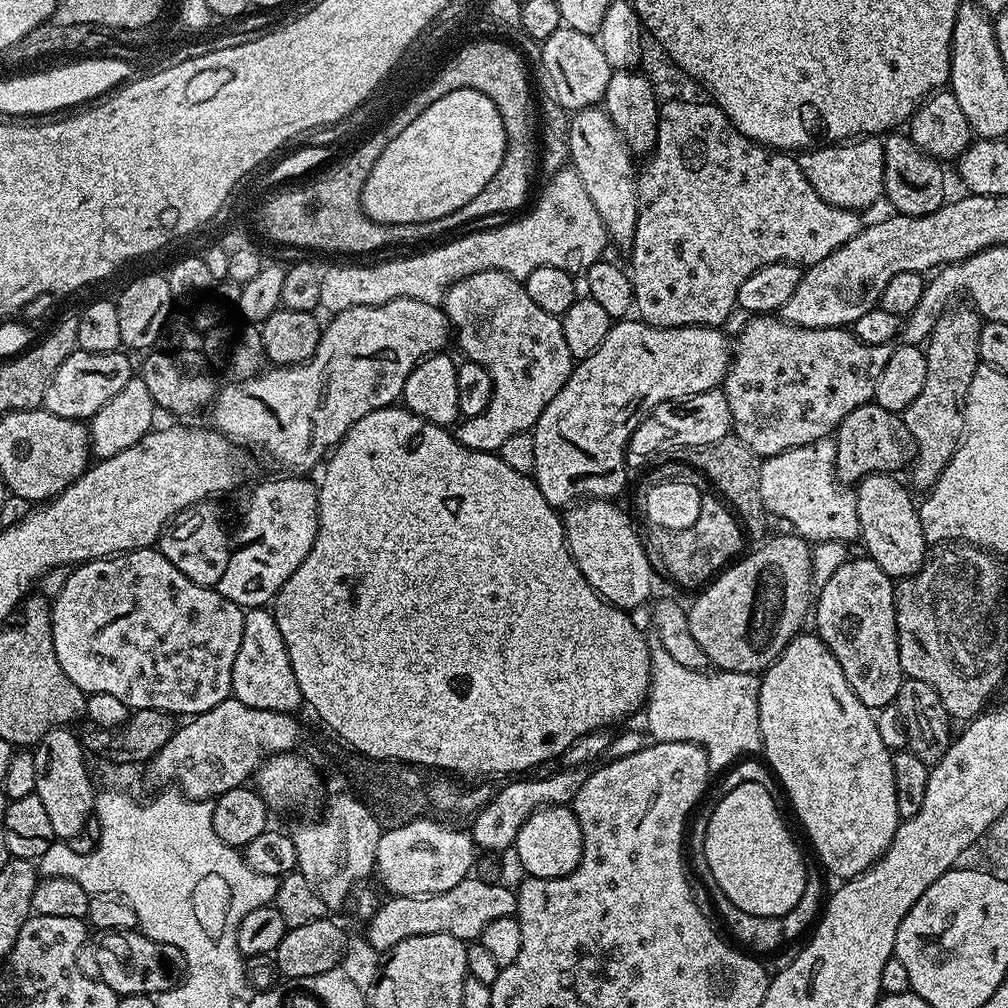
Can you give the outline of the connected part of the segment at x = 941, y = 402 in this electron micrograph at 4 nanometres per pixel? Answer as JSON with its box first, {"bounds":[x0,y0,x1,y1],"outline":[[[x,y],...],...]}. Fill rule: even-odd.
{"bounds":[902,306,982,490],"outline":[[[953,306],[941,314],[932,327],[924,357],[926,358],[926,386],[918,398],[902,414],[906,430],[910,430],[916,450],[910,465],[913,489],[931,490],[946,466],[954,458],[964,438],[964,407],[970,390],[970,382],[976,369],[981,367],[980,326],[982,317],[971,306]]]}

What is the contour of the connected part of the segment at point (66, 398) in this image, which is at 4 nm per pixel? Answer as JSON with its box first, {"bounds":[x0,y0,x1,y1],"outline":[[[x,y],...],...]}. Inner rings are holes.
{"bounds":[42,350,134,421],"outline":[[[120,350],[72,352],[70,358],[66,358],[62,366],[58,366],[54,378],[50,378],[50,386],[46,386],[42,406],[50,414],[58,414],[58,418],[87,421],[98,410],[102,410],[102,406],[106,406],[106,402],[110,402],[110,398],[114,398],[114,394],[118,394],[118,390],[122,390],[128,380],[133,379],[134,364],[132,368],[131,362],[123,354],[125,355]]]}

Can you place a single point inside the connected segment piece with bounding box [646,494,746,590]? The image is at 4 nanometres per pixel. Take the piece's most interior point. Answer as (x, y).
(692, 557)

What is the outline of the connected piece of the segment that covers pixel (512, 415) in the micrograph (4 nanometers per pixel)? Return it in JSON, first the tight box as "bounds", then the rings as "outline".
{"bounds":[442,272,574,453],"outline":[[[479,272],[462,278],[457,284],[448,288],[442,301],[444,315],[448,318],[451,331],[454,333],[454,344],[465,353],[467,359],[478,366],[487,368],[492,383],[490,402],[486,410],[477,416],[461,419],[455,425],[454,435],[458,443],[475,452],[499,453],[502,442],[514,434],[531,432],[538,418],[542,418],[542,410],[550,406],[554,394],[566,386],[570,378],[574,361],[570,354],[570,346],[566,346],[566,338],[562,338],[560,317],[546,314],[526,294],[523,283],[508,276],[504,272]]]}

